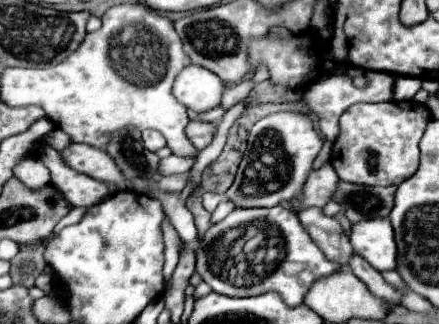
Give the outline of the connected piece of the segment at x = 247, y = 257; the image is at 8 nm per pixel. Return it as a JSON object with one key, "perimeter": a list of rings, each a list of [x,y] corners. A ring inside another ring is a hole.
{"perimeter":[[[280,205],[270,207],[270,209],[234,209],[224,221],[220,221],[208,229],[204,241],[196,249],[196,271],[212,287],[212,291],[216,291],[220,295],[228,295],[228,297],[254,297],[254,295],[274,291],[274,293],[280,293],[284,303],[290,307],[302,305],[302,301],[314,281],[322,279],[326,275],[346,271],[346,269],[348,269],[346,265],[326,259],[326,255],[318,249],[318,245],[310,239],[306,229],[300,225],[296,213],[288,211]],[[232,231],[238,235],[224,249],[222,241],[224,241],[226,233],[232,233]]]}

